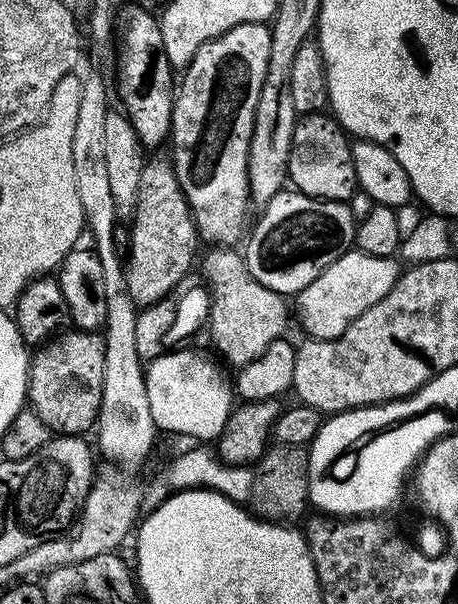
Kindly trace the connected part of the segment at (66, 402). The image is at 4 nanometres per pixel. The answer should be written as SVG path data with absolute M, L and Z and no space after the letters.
M66 331L45 342L29 362L28 404L57 435L85 435L96 426L103 395L105 339L97 331Z

